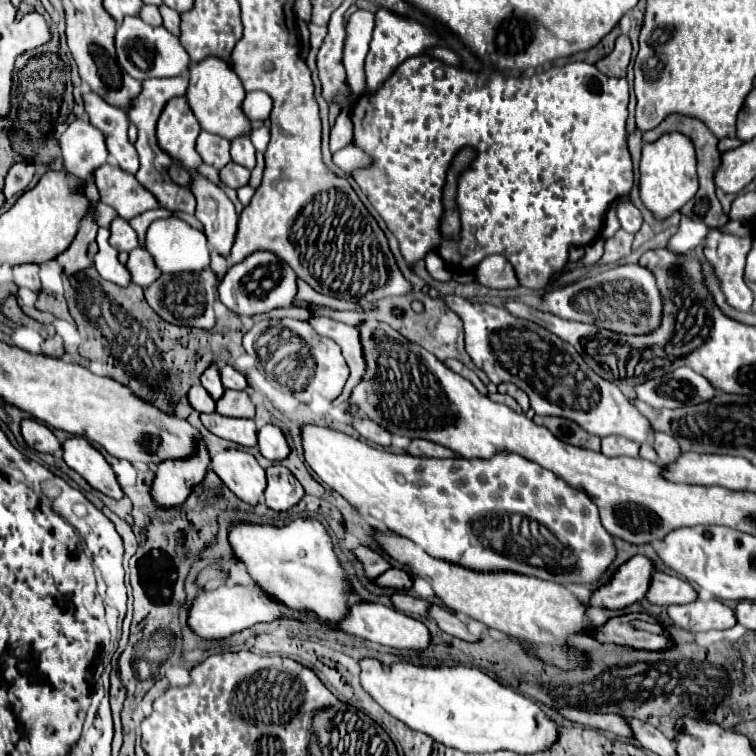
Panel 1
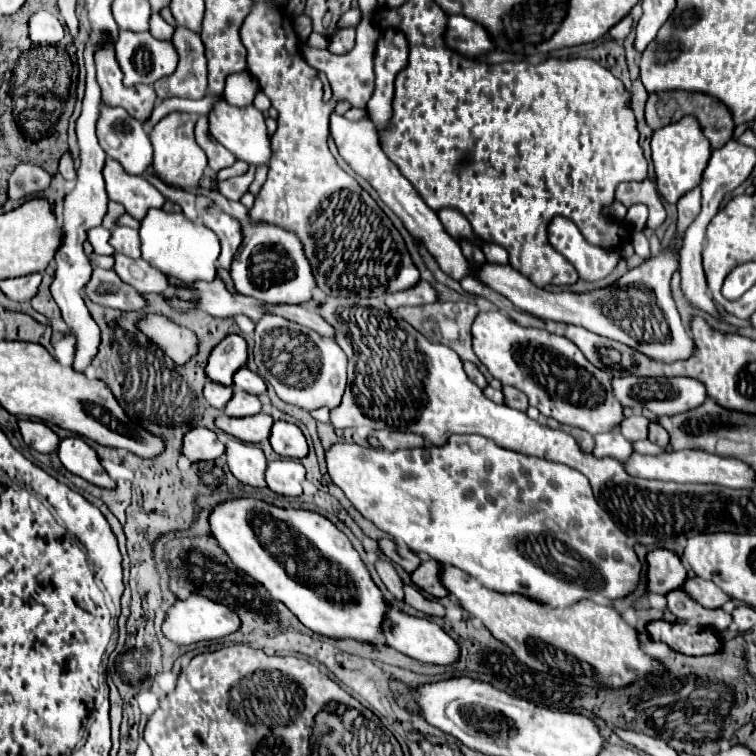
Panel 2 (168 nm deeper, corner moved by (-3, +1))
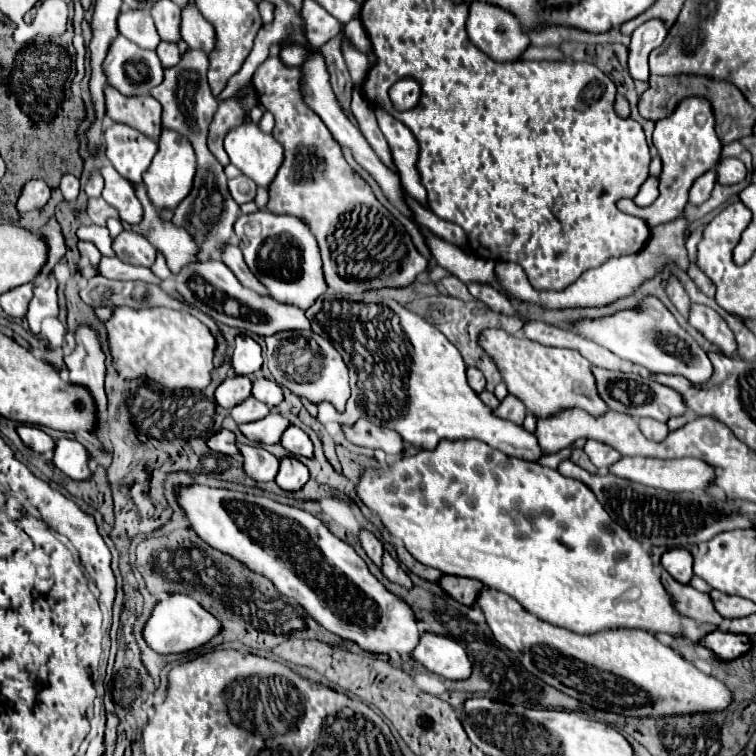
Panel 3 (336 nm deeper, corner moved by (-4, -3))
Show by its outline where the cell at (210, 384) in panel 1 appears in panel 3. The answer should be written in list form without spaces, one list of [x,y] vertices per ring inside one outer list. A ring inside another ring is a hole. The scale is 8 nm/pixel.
[[[239,334],[235,338],[235,352],[231,360],[231,366],[235,368],[235,372],[243,376],[251,376],[261,368],[261,364],[263,364],[261,346],[251,336]]]

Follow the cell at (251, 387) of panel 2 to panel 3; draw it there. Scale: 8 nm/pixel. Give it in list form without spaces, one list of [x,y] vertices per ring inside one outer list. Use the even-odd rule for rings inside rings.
[[[259,378],[259,380],[253,380],[253,396],[267,404],[269,408],[273,406],[279,406],[283,402],[283,390],[279,384],[275,384],[273,380],[267,380],[267,378]]]

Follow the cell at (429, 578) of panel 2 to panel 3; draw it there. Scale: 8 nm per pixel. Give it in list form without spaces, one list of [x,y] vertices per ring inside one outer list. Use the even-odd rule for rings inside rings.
[[[443,576],[441,578],[441,588],[451,594],[457,602],[473,606],[477,602],[479,590],[483,590],[483,584],[479,584],[479,580],[471,580],[471,578],[461,578],[461,576]]]

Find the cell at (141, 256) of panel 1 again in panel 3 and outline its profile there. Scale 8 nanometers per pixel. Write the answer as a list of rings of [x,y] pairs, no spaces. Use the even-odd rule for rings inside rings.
[[[101,258],[101,262],[97,264],[97,272],[111,280],[141,280],[149,284],[161,284],[161,280],[155,278],[155,274],[149,268],[131,266],[121,262],[119,258]]]

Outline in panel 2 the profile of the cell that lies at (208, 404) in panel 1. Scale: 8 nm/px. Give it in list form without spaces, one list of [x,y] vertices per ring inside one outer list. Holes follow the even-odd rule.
[[[206,382],[204,386],[204,398],[212,408],[222,410],[226,406],[226,402],[232,398],[232,388],[216,384],[216,382]]]

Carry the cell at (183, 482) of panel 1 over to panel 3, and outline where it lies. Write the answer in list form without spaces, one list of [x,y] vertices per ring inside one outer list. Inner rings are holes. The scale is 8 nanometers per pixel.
[[[219,430],[217,434],[213,434],[209,440],[207,440],[207,446],[215,452],[221,452],[221,454],[227,454],[227,456],[237,456],[239,450],[237,450],[237,444],[235,444],[235,434],[229,432],[229,430]]]

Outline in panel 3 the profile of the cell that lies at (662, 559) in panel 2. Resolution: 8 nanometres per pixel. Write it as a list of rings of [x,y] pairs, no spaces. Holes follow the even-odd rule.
[[[685,548],[667,550],[661,558],[661,564],[681,584],[689,584],[689,580],[693,578],[693,556]]]

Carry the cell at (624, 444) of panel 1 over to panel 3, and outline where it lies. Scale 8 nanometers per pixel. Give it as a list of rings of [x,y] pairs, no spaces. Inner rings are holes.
[[[587,440],[583,450],[599,470],[607,470],[611,464],[615,464],[621,458],[621,454],[617,450],[613,450],[611,446],[607,446],[603,442],[597,442],[597,440]]]

